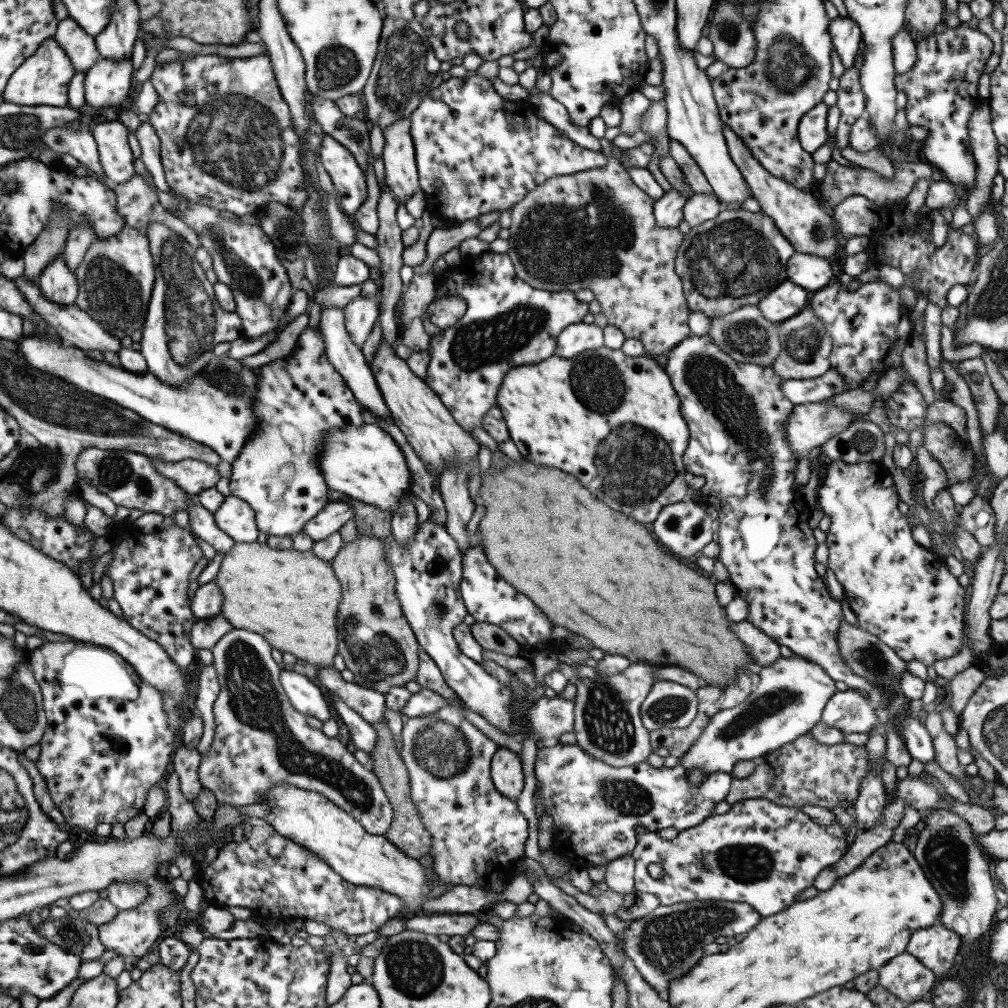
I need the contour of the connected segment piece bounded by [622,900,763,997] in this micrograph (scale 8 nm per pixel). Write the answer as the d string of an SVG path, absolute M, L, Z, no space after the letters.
M697 900L668 906L658 905L650 914L628 923L622 933L625 953L644 980L664 996L670 981L686 974L702 959L706 944L718 936L748 934L763 916L749 904L727 900Z

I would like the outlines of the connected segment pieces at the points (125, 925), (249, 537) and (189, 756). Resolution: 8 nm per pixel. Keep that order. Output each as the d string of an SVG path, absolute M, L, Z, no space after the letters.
M151 879L147 882L147 899L132 910L119 910L118 914L98 927L99 939L106 950L114 950L130 962L139 960L154 950L156 944L164 936L165 925L162 923L162 914L178 900L173 897L173 888L168 882Z
M232 494L225 497L221 507L214 512L215 523L235 542L256 542L258 527L254 509Z
M181 742L173 754L171 766L180 781L180 790L185 798L193 804L193 798L203 788L198 778L201 755L197 748L186 748Z

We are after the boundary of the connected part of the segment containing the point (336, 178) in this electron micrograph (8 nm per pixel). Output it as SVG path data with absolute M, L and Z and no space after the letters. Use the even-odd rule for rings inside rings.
M328 134L323 136L319 157L339 192L342 212L353 219L368 194L366 173L349 149Z

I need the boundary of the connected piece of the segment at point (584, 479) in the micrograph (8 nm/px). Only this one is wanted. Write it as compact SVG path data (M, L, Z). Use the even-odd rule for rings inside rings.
M598 348L598 350L590 350L574 355L572 358L559 357L554 354L549 359L541 360L540 363L523 364L520 367L511 368L505 372L503 383L497 392L497 407L502 411L509 437L518 446L520 454L536 464L542 466L552 466L552 468L560 468L568 474L574 474L578 478L578 482L588 488L598 500L602 500L606 506L632 516L636 522L642 522L649 526L659 515L659 512L668 506L688 499L691 486L686 485L685 464L683 461L689 443L689 430L686 420L681 413L681 400L674 390L671 378L665 371L665 368L658 365L651 356L642 355L639 357L626 356L622 350L610 350L610 348Z

